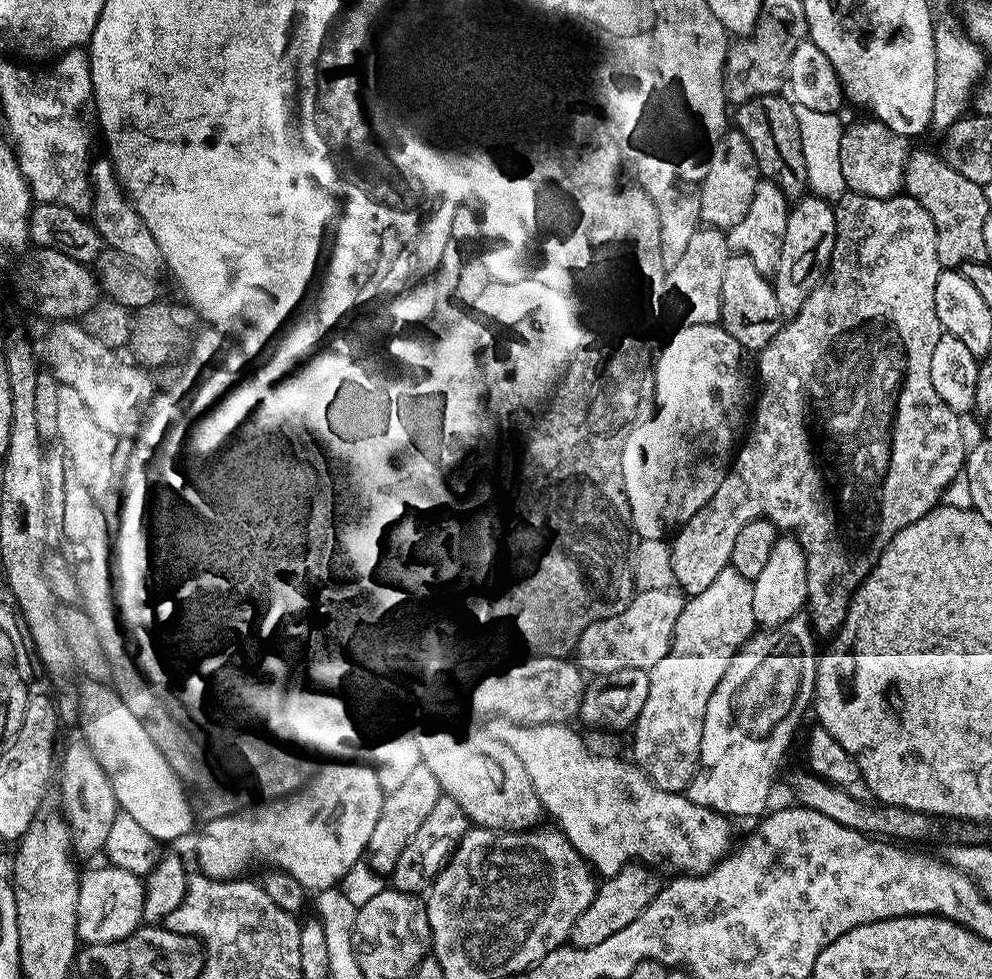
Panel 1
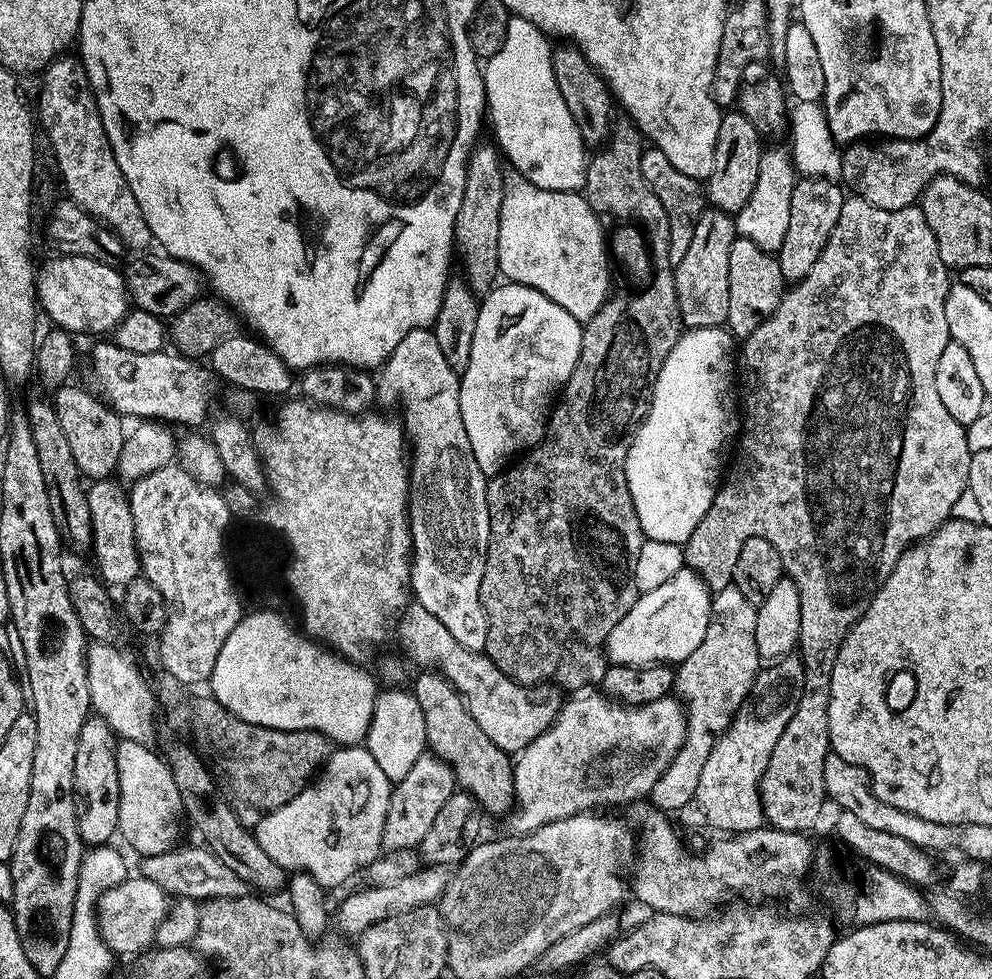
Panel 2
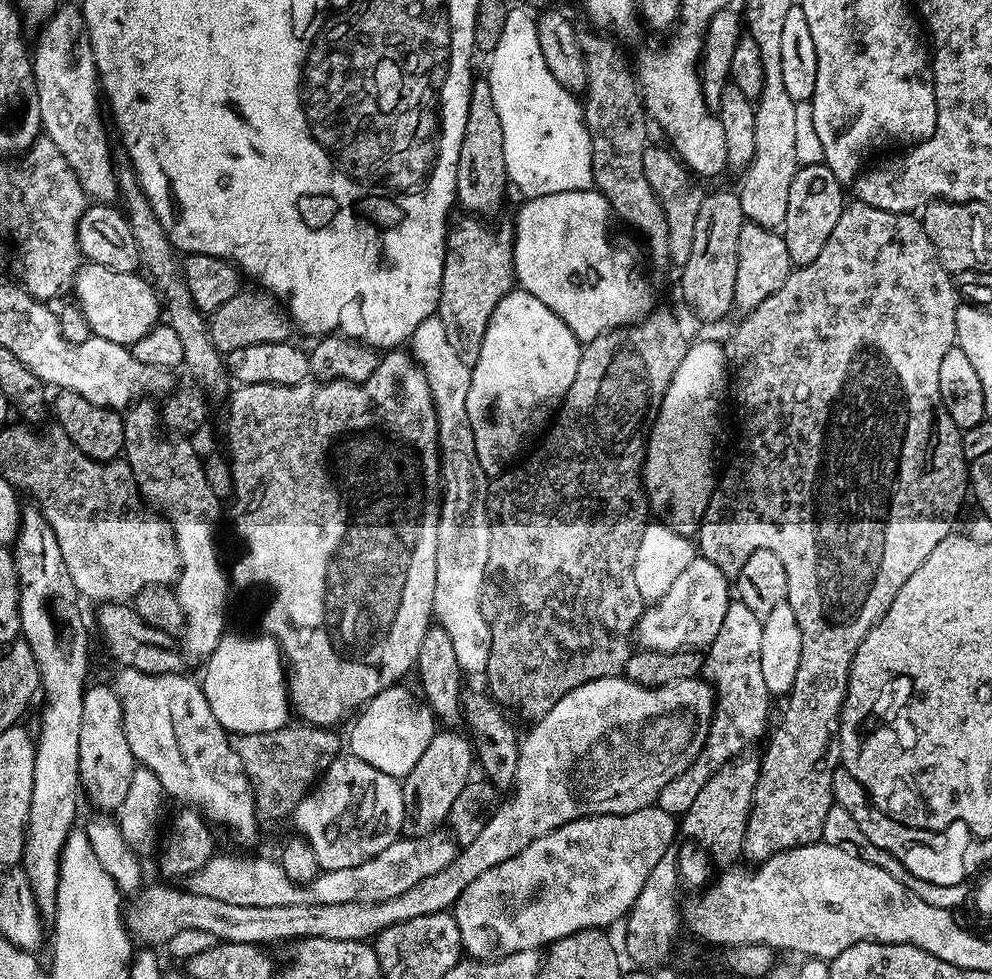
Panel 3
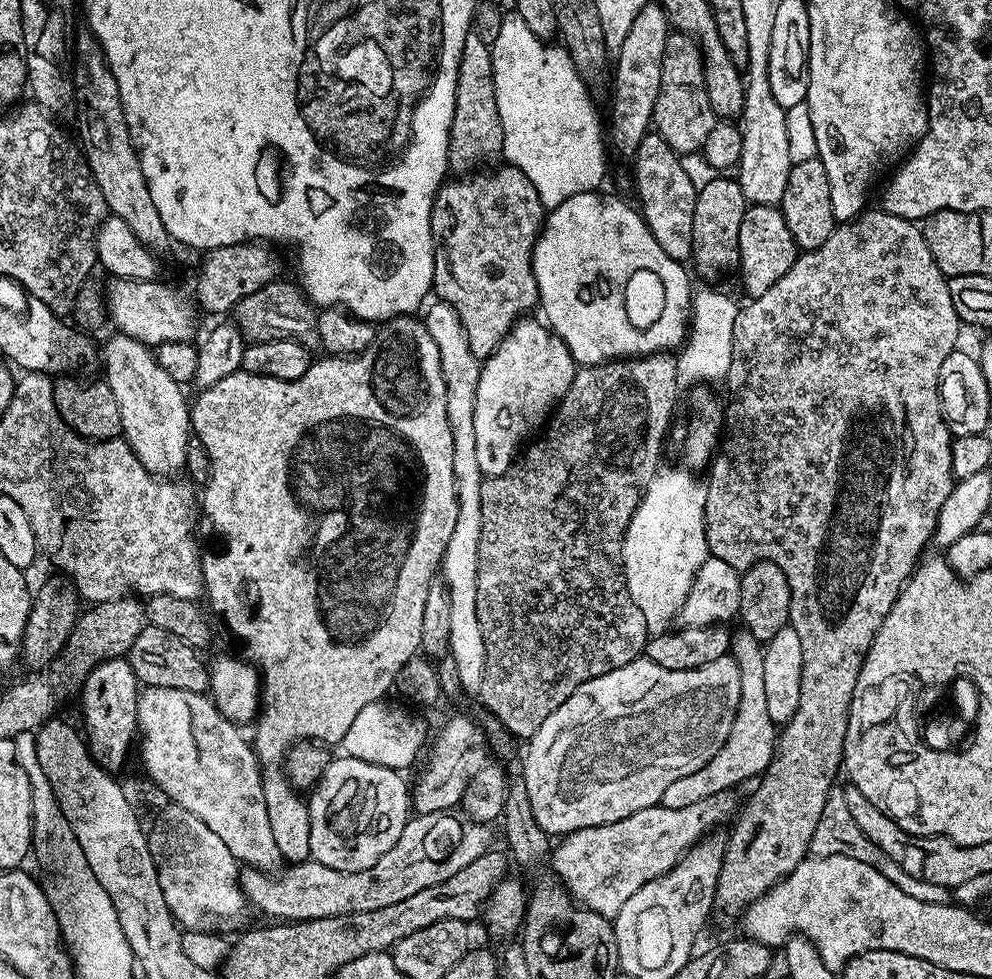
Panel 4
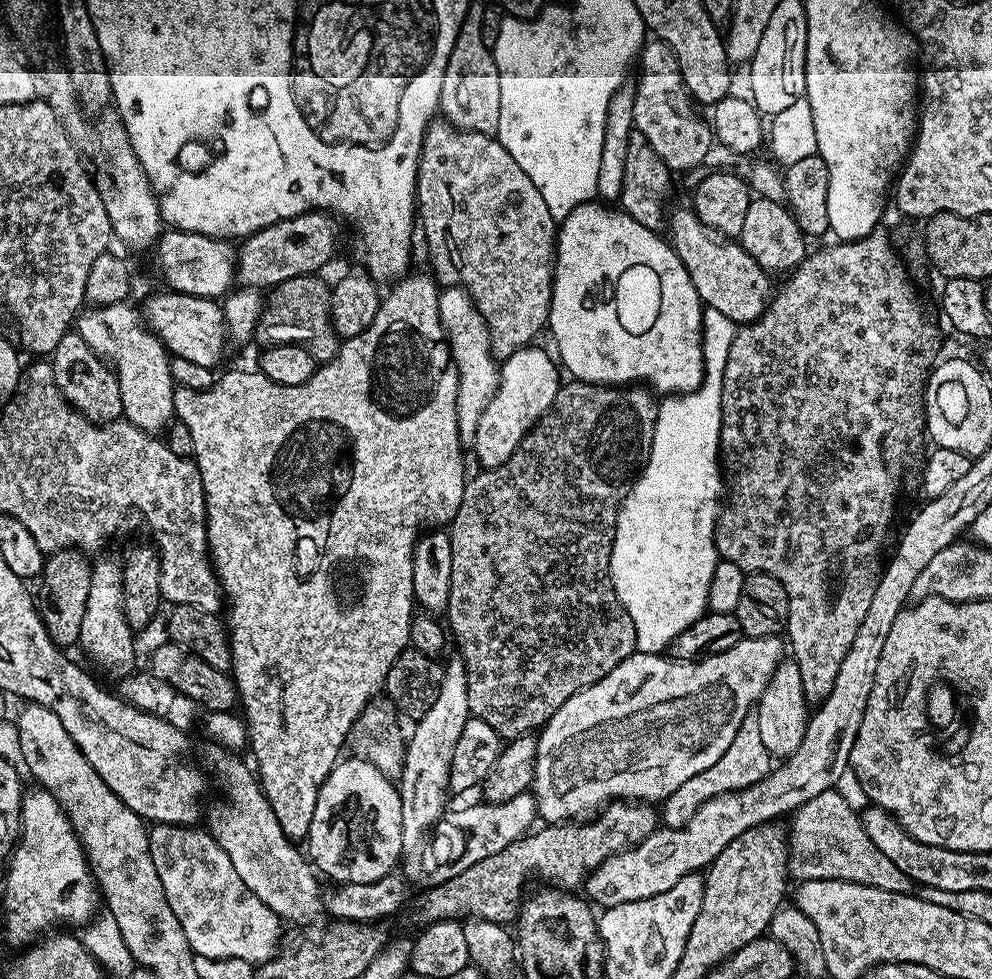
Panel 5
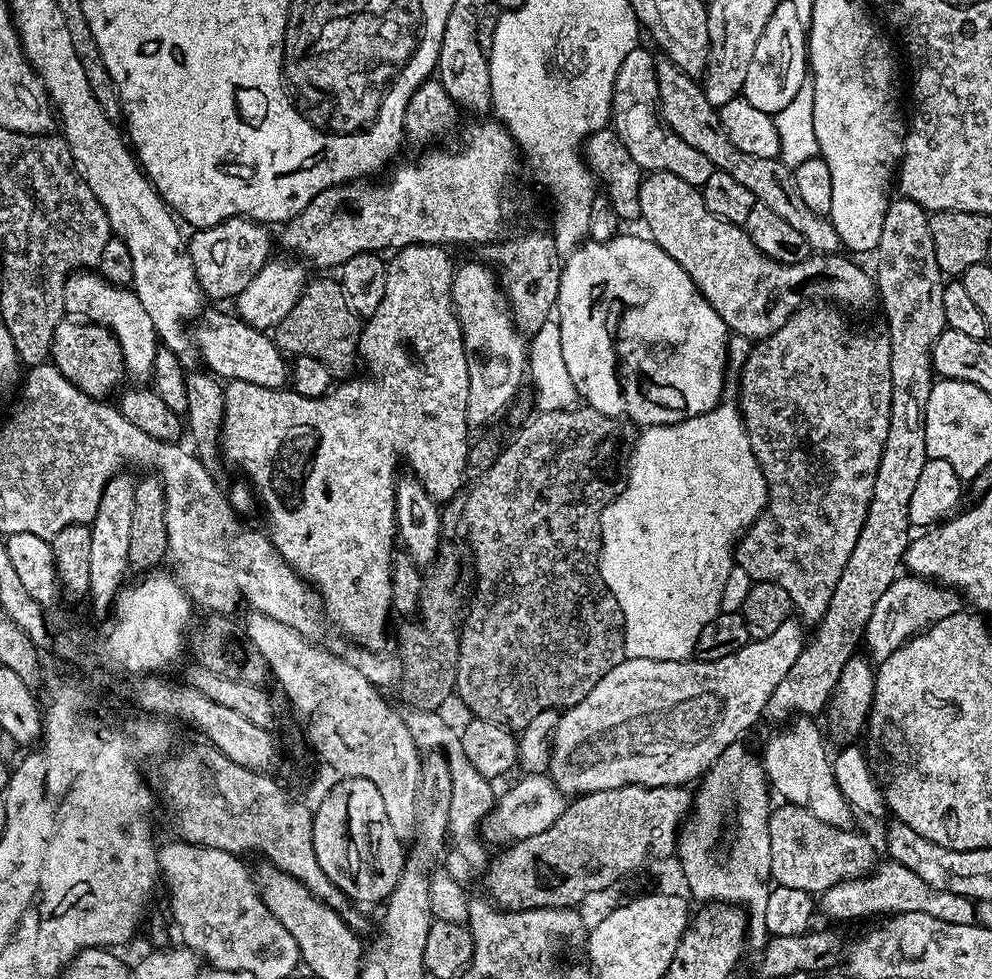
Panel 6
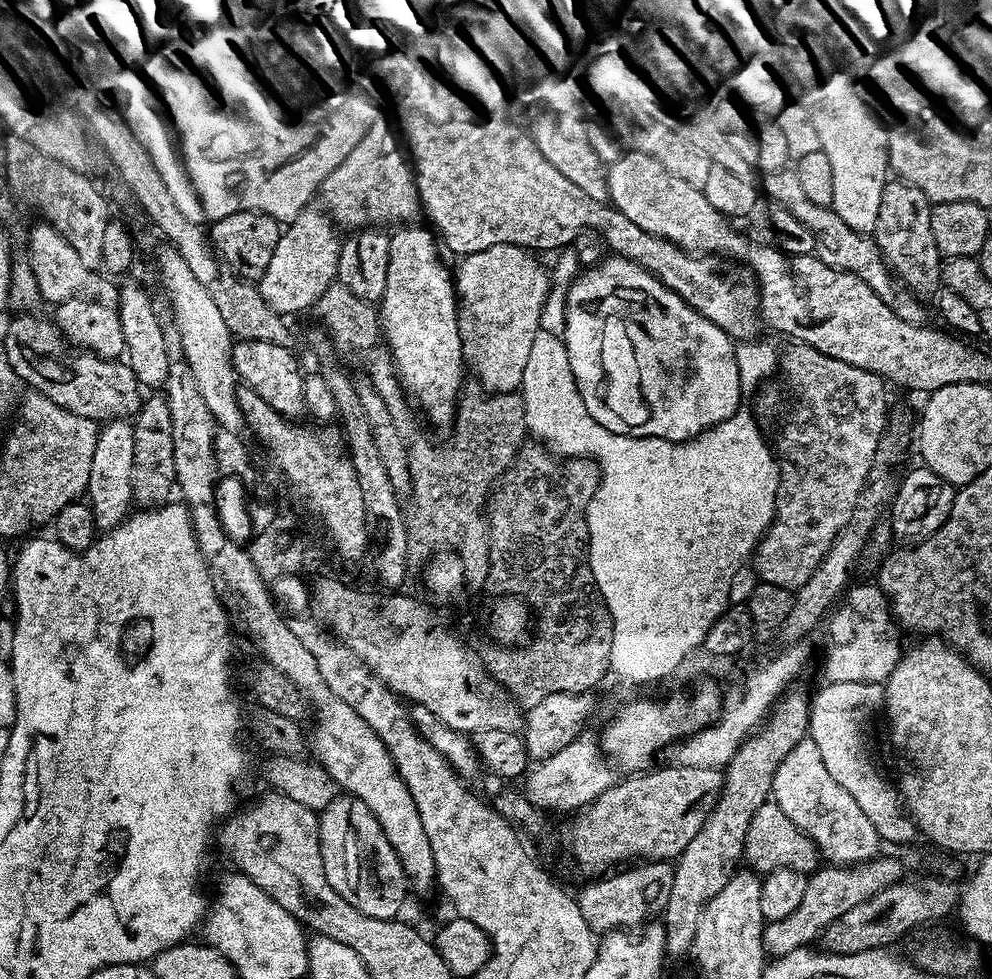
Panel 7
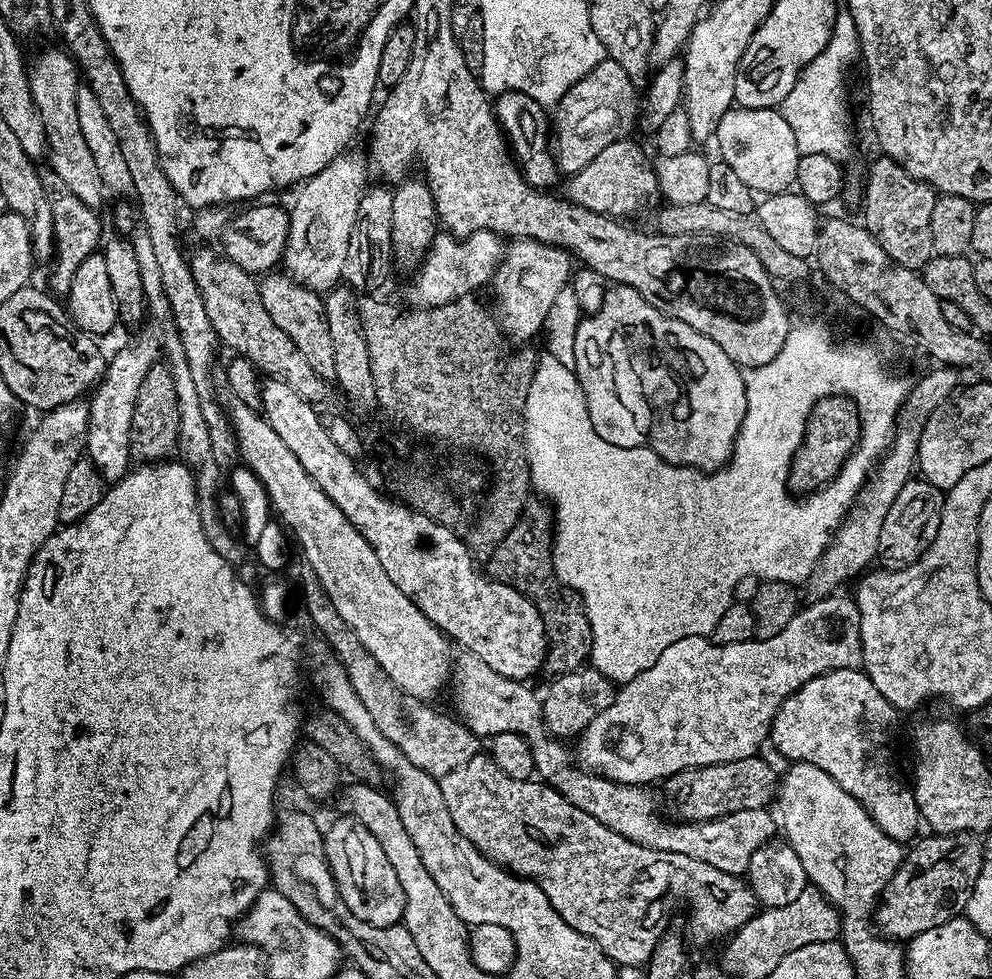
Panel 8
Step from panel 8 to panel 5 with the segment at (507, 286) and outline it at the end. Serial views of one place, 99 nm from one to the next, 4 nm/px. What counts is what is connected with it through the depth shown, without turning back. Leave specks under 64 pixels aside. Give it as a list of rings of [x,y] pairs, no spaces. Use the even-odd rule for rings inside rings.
[[[445,287],[440,293],[438,304],[440,321],[444,327],[444,335],[448,337],[448,346],[452,354],[452,363],[460,378],[458,388],[458,434],[464,446],[475,445],[478,422],[482,422],[482,414],[490,406],[490,400],[500,385],[500,369],[492,350],[492,333],[488,331],[488,323],[477,308],[472,293],[466,288]]]

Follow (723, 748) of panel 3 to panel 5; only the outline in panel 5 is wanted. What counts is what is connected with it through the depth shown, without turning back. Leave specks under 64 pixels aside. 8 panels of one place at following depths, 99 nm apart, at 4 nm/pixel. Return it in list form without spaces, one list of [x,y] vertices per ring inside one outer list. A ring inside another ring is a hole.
[[[750,714],[742,722],[742,726],[738,726],[738,734],[734,734],[734,742],[730,742],[730,746],[726,746],[726,754],[722,754],[722,758],[718,758],[718,762],[714,762],[714,766],[702,770],[702,774],[694,774],[694,778],[682,782],[682,786],[678,786],[678,790],[674,794],[665,798],[662,802],[663,823],[668,826],[676,826],[681,823],[680,799],[683,796],[707,798],[721,796],[727,792],[741,792],[743,788],[750,788],[758,782],[762,782],[773,767],[774,757],[769,754],[766,745],[762,743],[762,733],[758,730],[758,718],[754,714]]]

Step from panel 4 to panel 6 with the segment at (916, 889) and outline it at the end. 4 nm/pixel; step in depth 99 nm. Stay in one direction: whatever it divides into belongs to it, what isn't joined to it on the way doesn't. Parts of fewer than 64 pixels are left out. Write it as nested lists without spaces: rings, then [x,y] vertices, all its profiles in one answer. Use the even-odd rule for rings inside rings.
[[[787,802],[773,807],[768,818],[770,830],[770,870],[781,888],[822,894],[838,882],[867,876],[878,863],[872,844],[851,827],[836,828],[810,814],[810,810]]]

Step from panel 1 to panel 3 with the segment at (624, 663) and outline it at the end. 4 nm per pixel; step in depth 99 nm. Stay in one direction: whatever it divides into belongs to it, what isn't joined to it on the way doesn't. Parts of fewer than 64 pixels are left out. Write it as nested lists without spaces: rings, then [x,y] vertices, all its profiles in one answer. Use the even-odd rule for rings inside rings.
[[[693,555],[690,566],[674,578],[670,590],[662,594],[662,598],[649,603],[645,607],[640,621],[636,624],[635,635],[641,649],[677,652],[683,648],[704,650],[718,638],[718,630],[722,630],[722,618],[730,603],[729,577],[714,566],[706,557]]]

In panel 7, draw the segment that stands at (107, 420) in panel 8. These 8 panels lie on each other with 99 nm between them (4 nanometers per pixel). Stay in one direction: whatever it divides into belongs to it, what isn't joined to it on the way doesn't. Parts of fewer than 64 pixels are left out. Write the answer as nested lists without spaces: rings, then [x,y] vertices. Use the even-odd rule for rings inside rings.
[[[127,419],[109,420],[100,428],[94,458],[90,466],[90,482],[86,493],[97,529],[116,528],[133,507],[132,471],[134,470],[134,434]],[[129,507],[129,508],[128,508]]]

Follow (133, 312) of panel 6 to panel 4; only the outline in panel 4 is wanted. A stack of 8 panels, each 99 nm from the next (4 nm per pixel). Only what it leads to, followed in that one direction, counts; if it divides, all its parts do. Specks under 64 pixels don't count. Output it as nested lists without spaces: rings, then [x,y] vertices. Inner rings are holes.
[[[112,334],[112,337],[102,344],[102,360],[104,356],[104,372],[110,390],[114,390],[114,398],[118,398],[118,414],[122,414],[120,431],[122,439],[134,450],[138,462],[157,478],[172,478],[185,471],[186,452],[190,447],[190,437],[193,435],[192,414],[189,397],[184,397],[185,389],[156,360],[155,351],[149,345],[138,342],[123,334]]]

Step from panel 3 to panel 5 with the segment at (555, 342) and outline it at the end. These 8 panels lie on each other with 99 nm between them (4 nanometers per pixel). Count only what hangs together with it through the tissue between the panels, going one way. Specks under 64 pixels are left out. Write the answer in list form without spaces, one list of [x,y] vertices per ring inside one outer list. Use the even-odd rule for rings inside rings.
[[[529,346],[510,354],[510,358],[499,365],[500,385],[482,414],[476,431],[476,460],[481,469],[502,466],[518,450],[522,438],[549,411],[562,387],[561,369],[537,346]]]

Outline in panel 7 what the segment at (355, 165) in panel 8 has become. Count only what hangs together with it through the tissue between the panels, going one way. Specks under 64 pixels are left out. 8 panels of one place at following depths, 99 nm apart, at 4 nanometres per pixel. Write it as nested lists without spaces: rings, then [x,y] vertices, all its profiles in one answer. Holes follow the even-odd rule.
[[[323,207],[303,208],[281,231],[278,246],[274,246],[274,254],[270,258],[270,266],[266,266],[258,278],[264,301],[281,314],[304,312],[307,308],[309,311],[337,279],[341,243],[341,233]]]

